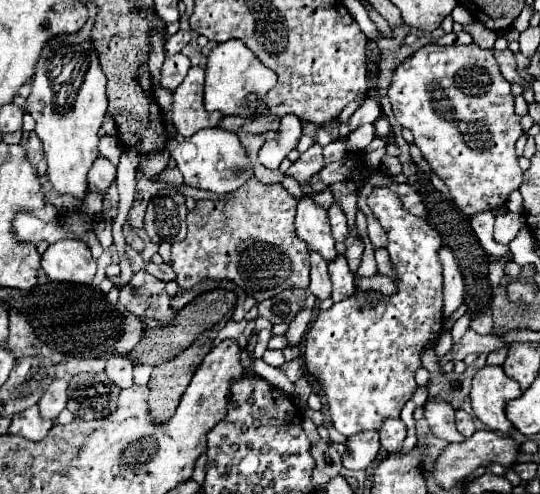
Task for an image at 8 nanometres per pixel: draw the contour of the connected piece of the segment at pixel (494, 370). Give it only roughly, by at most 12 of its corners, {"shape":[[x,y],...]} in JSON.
{"shape":[[499,365],[473,377],[471,407],[489,429],[513,431],[505,405],[521,395]]}

